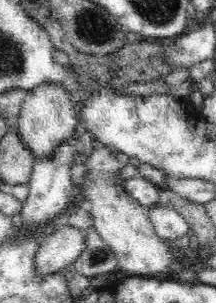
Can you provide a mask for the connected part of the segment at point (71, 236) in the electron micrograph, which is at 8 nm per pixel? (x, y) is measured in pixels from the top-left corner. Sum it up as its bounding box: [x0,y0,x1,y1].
[33,225,86,277]

